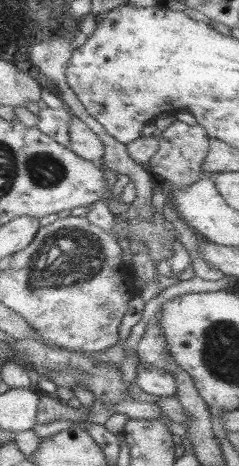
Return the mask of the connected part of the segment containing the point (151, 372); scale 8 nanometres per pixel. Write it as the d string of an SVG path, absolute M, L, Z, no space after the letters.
M139 364L135 383L151 396L173 396L177 391L176 381L171 373L157 369L155 364Z

